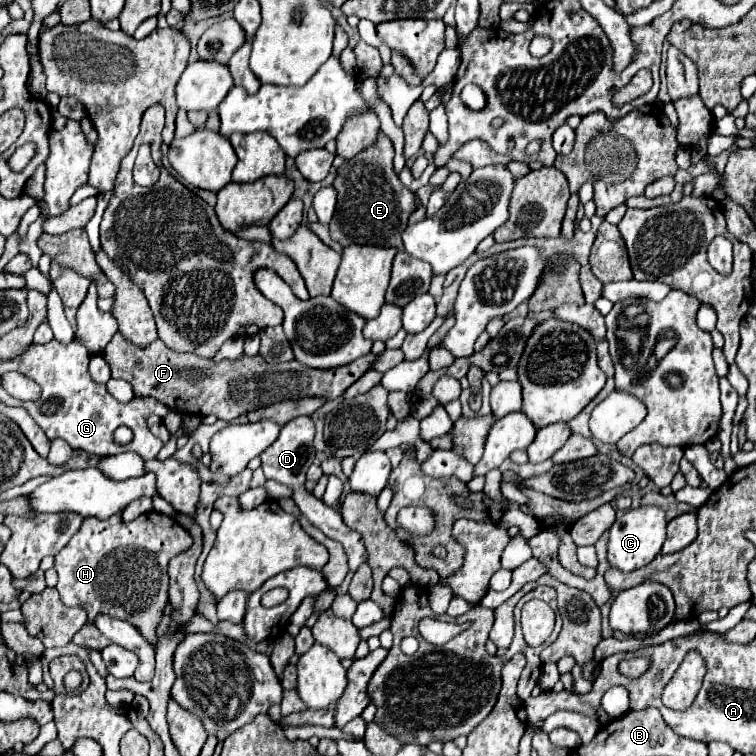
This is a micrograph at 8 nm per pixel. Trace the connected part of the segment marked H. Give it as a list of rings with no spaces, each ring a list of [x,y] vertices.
[[[154,511],[140,515],[130,523],[124,523],[120,513],[104,521],[84,517],[80,533],[76,533],[70,543],[54,557],[54,569],[58,571],[56,589],[68,607],[82,607],[88,611],[88,623],[94,623],[98,613],[108,613],[132,623],[142,633],[142,637],[156,639],[156,627],[162,619],[162,609],[168,603],[168,561],[180,551],[186,551],[190,545],[190,533],[184,533],[184,527],[176,523],[176,519]]]

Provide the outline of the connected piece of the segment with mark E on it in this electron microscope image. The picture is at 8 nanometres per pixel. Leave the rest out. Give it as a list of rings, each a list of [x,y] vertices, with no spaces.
[[[380,133],[378,141],[372,147],[368,147],[366,151],[362,151],[360,155],[356,155],[340,167],[334,179],[338,203],[336,213],[330,221],[330,237],[338,241],[342,247],[350,243],[364,243],[402,249],[402,233],[408,225],[410,213],[416,209],[416,203],[414,193],[408,191],[394,173],[392,157],[392,143],[384,133]]]

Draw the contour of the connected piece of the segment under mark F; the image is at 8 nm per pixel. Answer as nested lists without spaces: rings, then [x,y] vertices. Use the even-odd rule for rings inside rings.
[[[116,333],[104,349],[104,359],[112,369],[112,377],[128,381],[134,389],[134,395],[154,397],[170,411],[176,411],[180,415],[216,415],[218,419],[232,421],[244,413],[286,399],[316,395],[324,397],[326,401],[334,401],[336,397],[344,395],[344,391],[368,369],[372,369],[372,363],[378,359],[378,355],[368,353],[344,367],[334,369],[310,369],[296,359],[282,365],[270,365],[260,355],[248,357],[246,353],[236,361],[224,359],[216,363],[214,359],[200,359],[194,353],[188,355],[172,351],[160,339],[152,341],[148,347],[132,347],[132,343]]]

